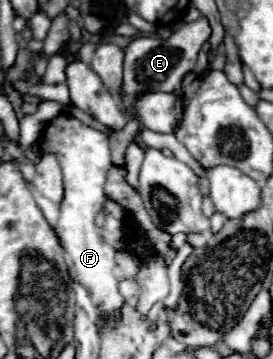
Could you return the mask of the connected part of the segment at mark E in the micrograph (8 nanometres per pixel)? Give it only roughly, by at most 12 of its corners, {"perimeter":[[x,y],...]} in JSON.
{"perimeter":[[205,16],[169,40],[135,38],[125,48],[123,104],[143,90],[181,92],[211,38]]}

